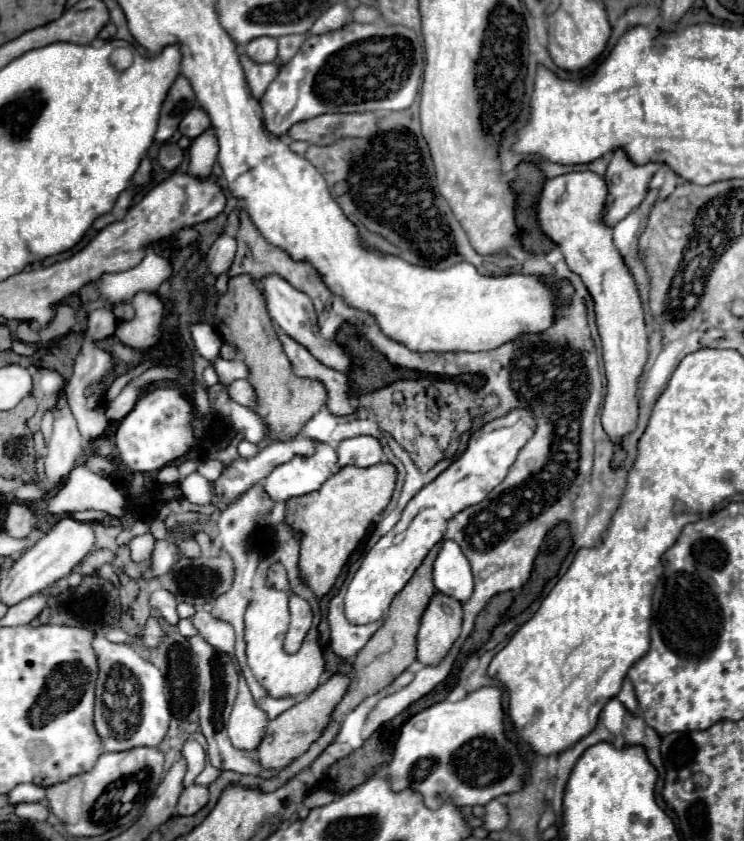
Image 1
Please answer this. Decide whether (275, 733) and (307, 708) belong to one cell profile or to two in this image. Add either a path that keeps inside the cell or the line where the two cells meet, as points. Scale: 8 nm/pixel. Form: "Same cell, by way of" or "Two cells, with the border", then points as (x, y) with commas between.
Same cell, by way of (292, 726)

